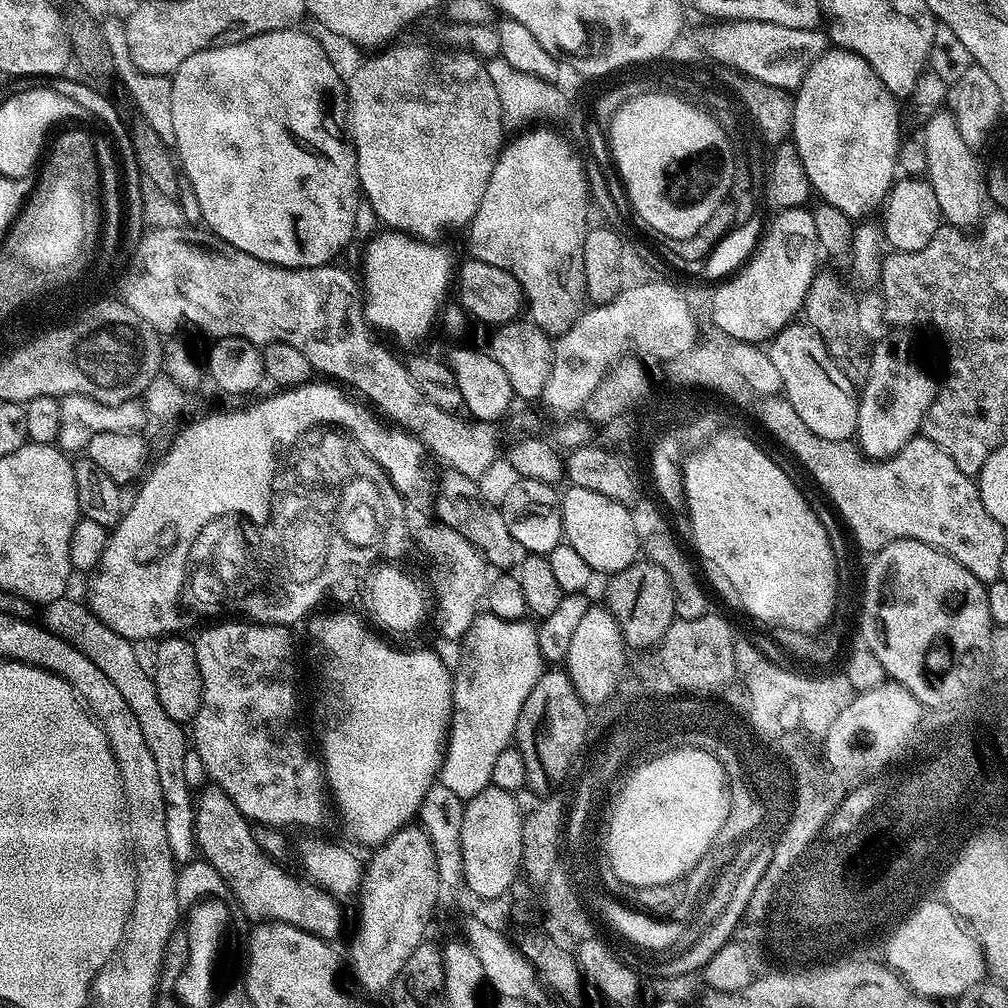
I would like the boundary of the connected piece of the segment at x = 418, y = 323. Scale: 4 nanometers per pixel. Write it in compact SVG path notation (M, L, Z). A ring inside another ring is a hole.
M380 230L380 233L373 238L368 244L368 249L364 252L364 280L362 276L362 295L364 298L364 318L369 325L377 333L385 332L388 336L393 336L396 340L420 340L432 328L432 323L437 323L438 317L442 312L442 305L445 303L446 297L444 295L448 292L448 283L454 280L454 264L452 268L452 260L448 257L448 252L444 248L439 248L436 242L432 240L423 240L421 238L409 235L407 232L400 232L397 230Z

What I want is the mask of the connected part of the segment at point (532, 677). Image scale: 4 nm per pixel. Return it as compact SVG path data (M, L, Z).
M477 614L470 630L462 638L464 661L460 669L455 669L452 681L452 723L448 730L438 783L446 786L446 790L453 794L458 794L458 798L465 802L491 785L495 759L513 743L518 714L522 714L522 702L526 702L530 690L534 690L534 682L538 682L546 670L546 662L538 650L537 625L528 623L527 619L507 620Z

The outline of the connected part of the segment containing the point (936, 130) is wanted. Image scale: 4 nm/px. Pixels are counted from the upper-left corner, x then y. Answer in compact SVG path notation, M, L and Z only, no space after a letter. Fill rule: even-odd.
M936 110L929 116L932 117L925 122L924 133L922 133L928 167L926 179L934 190L934 195L938 197L938 210L941 217L947 223L955 224L957 228L971 229L985 211L985 173L982 168L980 172L979 162L972 157L975 156L974 149L966 146L966 142L962 142L958 122L951 111Z

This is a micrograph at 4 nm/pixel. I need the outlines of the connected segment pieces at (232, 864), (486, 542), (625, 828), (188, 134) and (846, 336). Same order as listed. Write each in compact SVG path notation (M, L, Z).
M208 786L200 793L195 801L196 846L199 855L214 866L218 874L222 874L231 899L236 899L237 906L252 922L286 922L321 936L323 940L335 941L344 924L344 916L340 913L341 901L311 880L287 872L279 859L269 856L261 848L257 833L252 833L253 825L222 789Z
M445 467L443 471L440 476L440 497L436 496L434 500L435 519L450 526L450 530L458 530L462 538L466 538L483 553L493 569L512 570L519 566L526 553L522 545L510 538L510 530L506 530L506 522L502 522L499 508L484 508L487 502L482 500L479 486L473 477L458 474L458 470L450 467Z
M678 747L645 761L628 773L619 785L608 824L607 865L629 888L669 884L687 876L688 871L708 852L722 822L728 820L731 798L728 780L716 755L699 747Z
M299 27L283 28L242 42L234 42L217 48L207 48L198 54L190 54L182 66L172 73L171 117L174 120L175 155L179 167L184 167L183 179L198 198L201 221L212 235L225 240L230 246L246 254L254 254L262 262L277 264L283 268L313 268L333 263L336 255L352 240L356 228L356 196L361 195L360 179L356 173L356 151L346 139L348 124L348 90L345 77L332 65L328 52L308 32Z
M824 271L817 274L804 299L802 316L806 323L818 330L818 334L822 334L822 342L826 342L826 350L830 350L830 358L834 358L838 370L842 370L852 384L863 386L870 378L872 348L860 321L860 308L855 298L844 289L843 282Z

